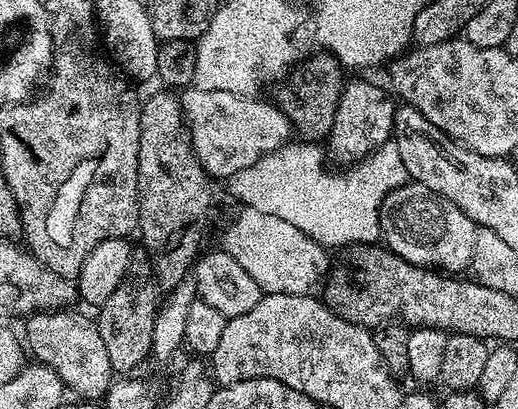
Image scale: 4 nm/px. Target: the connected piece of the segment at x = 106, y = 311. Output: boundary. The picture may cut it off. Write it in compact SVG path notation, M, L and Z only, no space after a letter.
M131 279L124 282L116 290L112 290L112 298L97 309L96 323L100 330L100 338L104 338L104 347L108 349L108 362L111 369L118 374L130 374L151 355L152 326L154 315L160 307L160 296L155 285L141 284Z

